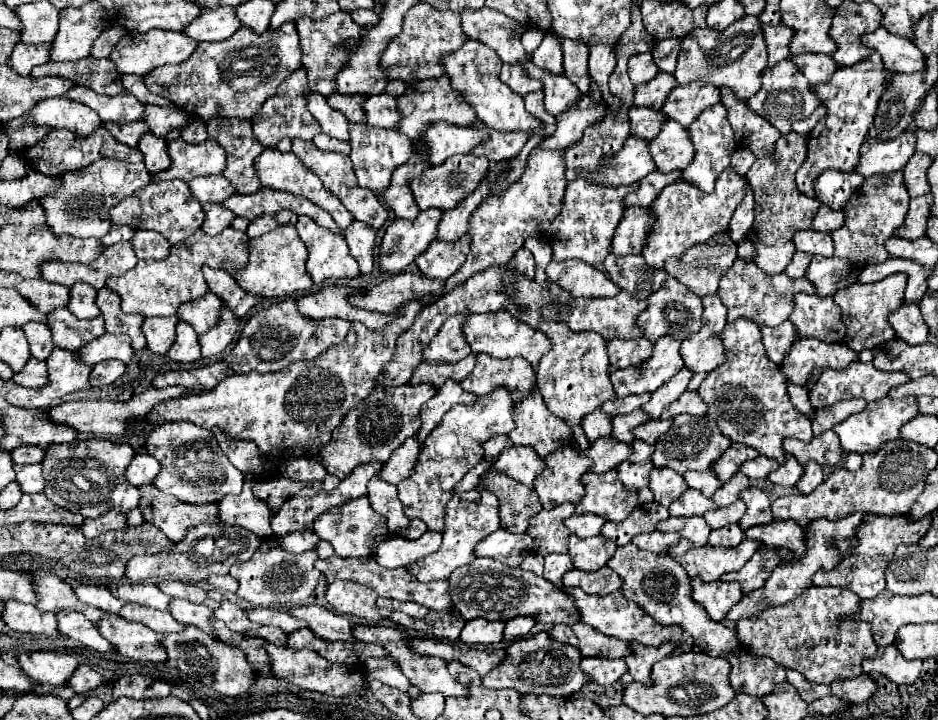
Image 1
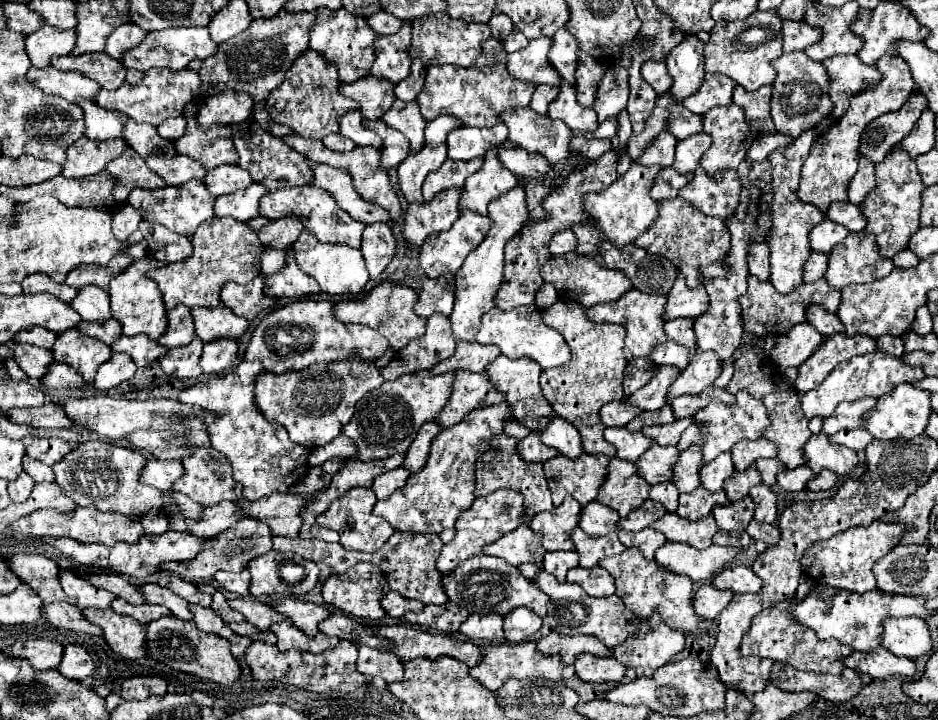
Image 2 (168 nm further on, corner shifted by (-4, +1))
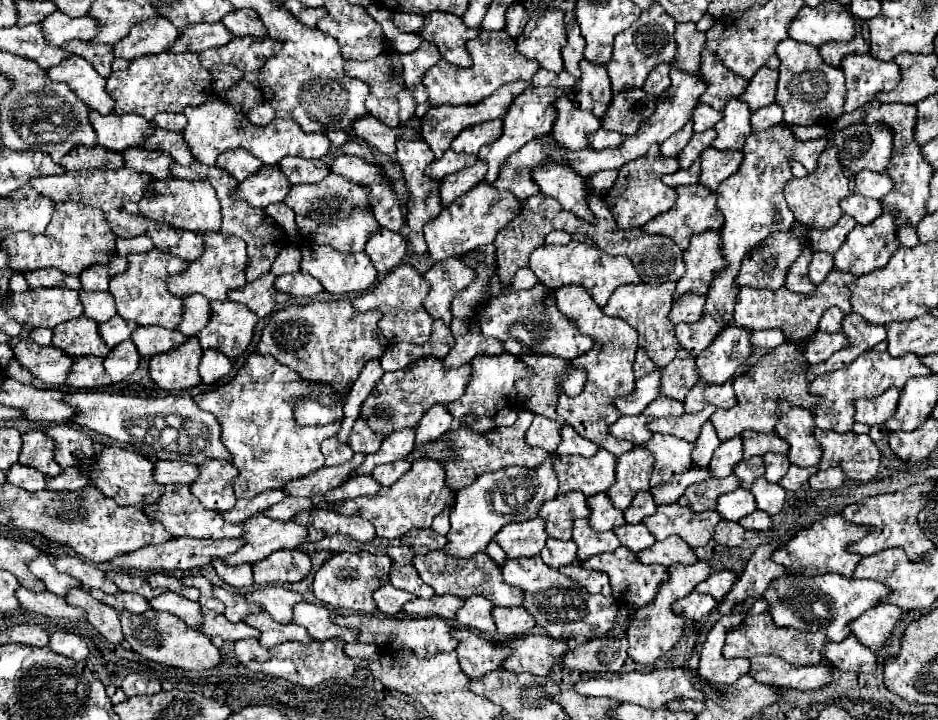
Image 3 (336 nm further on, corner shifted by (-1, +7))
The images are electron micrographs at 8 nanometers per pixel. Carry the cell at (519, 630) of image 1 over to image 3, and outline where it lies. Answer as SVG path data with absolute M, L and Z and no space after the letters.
M494 608L492 610L492 618L496 622L496 632L502 636L524 636L528 634L536 622L532 620L532 616L522 608Z

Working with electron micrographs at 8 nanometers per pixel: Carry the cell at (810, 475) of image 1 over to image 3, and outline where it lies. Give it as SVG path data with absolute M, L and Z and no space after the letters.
M828 468L828 470L818 470L816 474L810 476L810 486L814 490L834 490L838 486L842 486L846 480L844 472L840 472L840 468Z

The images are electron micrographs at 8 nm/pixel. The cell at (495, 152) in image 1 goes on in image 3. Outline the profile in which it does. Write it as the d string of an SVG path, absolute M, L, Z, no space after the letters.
M552 162L544 164L544 168L532 170L532 178L540 186L540 192L554 196L564 206L564 210L576 214L586 222L594 222L594 214L588 208L584 178L572 168Z

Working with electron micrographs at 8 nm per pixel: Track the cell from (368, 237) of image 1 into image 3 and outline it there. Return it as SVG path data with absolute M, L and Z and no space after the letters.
M380 228L366 244L366 254L374 262L376 270L380 274L390 272L396 268L404 254L406 254L406 242L398 232L390 232L386 228Z

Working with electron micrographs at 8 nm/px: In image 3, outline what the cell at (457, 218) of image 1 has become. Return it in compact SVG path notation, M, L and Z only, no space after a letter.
M528 88L524 90L510 106L508 114L504 116L504 132L502 136L492 142L492 144L486 144L484 148L480 148L478 152L478 158L484 160L488 164L488 174L486 174L486 182L494 182L498 178L498 172L500 172L500 166L504 164L506 156L520 150L528 140L532 138L538 138L542 134L550 134L552 132L552 124L556 120L556 108L554 108L554 100L556 96L572 96L574 88L570 90L560 90L560 88Z

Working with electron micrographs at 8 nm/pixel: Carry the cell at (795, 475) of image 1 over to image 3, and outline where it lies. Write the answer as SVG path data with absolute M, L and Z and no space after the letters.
M790 466L788 474L780 480L780 486L786 490L808 490L808 476L814 472L816 472L816 468Z

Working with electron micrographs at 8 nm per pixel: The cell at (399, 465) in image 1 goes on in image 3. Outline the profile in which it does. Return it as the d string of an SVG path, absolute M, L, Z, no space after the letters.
M436 404L432 410L426 412L424 420L420 420L416 428L416 446L422 446L430 440L440 438L454 426L452 416L448 416L448 406L446 404Z

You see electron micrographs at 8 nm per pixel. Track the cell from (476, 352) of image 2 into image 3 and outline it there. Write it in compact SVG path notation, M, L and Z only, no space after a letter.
M454 318L452 334L456 338L454 348L444 358L446 368L460 368L470 362L478 354L502 354L502 342L496 338L488 338L480 332L480 324L476 318Z

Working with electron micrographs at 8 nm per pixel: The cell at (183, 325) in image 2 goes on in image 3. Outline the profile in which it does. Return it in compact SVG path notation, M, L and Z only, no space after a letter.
M192 294L192 296L184 298L184 306L186 306L184 320L178 326L178 330L184 336L196 336L208 324L208 320L212 318L210 302L208 302L208 298L204 298L200 294Z

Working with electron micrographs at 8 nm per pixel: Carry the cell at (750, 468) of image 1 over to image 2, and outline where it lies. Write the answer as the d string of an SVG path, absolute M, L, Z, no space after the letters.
M759 458L759 460L755 462L755 466L757 466L757 470L761 472L763 482L765 482L767 486L775 484L775 476L777 476L777 472L785 470L785 464L783 464L781 460L777 460L777 458L773 458L773 460L763 460L763 458Z

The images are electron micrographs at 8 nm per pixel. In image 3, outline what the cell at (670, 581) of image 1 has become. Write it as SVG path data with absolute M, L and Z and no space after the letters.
M620 546L616 548L614 552L604 552L604 554L596 554L596 556L590 556L590 560L586 562L578 562L582 564L582 568L586 570L598 570L598 572L606 572L608 578L610 578L610 586L612 586L612 592L618 596L622 596L624 600L632 602L636 608L642 608L650 602L650 594L658 590L658 584L668 580L668 574L666 574L666 568L660 566L660 564L642 564L636 560L634 552L630 552L628 548Z

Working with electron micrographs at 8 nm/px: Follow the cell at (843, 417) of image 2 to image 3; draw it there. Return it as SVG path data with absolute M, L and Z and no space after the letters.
M888 388L882 396L876 396L872 400L858 400L854 422L862 422L868 426L884 424L896 412L900 392L900 388Z

